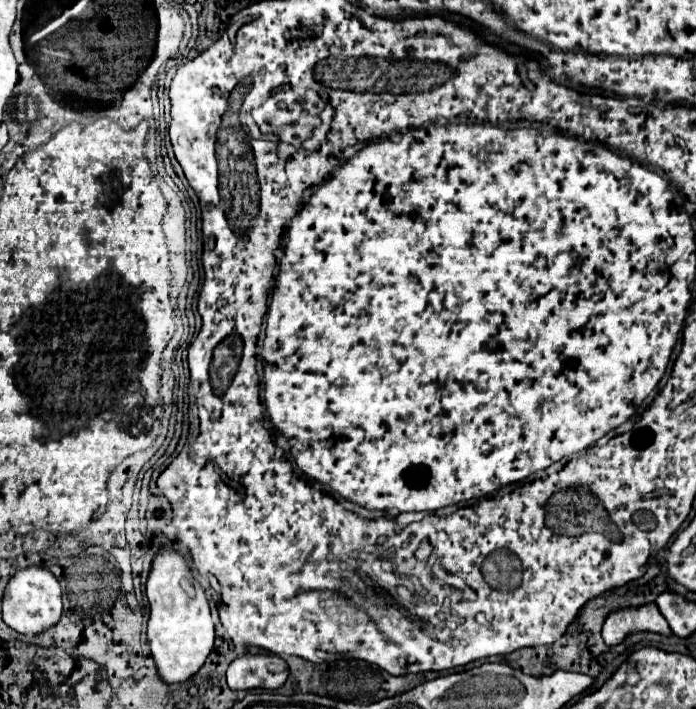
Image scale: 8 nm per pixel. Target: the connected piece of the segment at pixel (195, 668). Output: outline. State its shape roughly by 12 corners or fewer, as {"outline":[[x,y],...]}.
{"outline":[[156,555],[148,645],[164,683],[214,649],[204,589],[184,557]]}

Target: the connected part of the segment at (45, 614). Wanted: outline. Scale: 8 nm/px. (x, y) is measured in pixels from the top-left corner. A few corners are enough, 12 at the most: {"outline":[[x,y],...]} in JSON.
{"outline":[[46,565],[20,569],[2,619],[26,637],[62,617],[62,589]]}

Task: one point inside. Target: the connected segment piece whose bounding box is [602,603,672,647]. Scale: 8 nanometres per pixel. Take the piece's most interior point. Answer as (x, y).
(619, 625)

